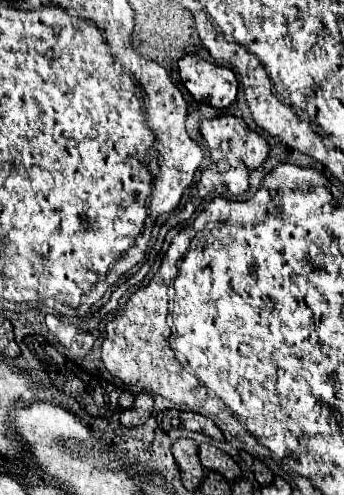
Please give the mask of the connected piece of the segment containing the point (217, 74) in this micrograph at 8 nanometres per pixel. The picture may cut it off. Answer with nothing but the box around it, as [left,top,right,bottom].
[178,55,238,109]

